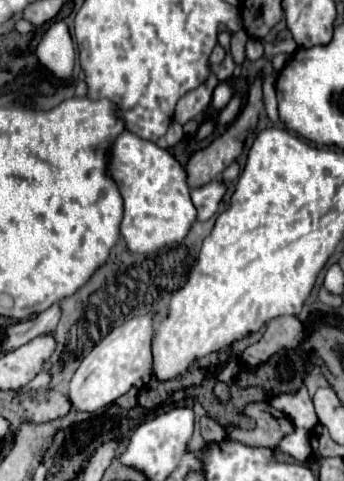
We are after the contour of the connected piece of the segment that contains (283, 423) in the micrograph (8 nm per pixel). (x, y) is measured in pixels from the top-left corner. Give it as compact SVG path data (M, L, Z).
M256 401L248 403L242 413L250 419L256 421L256 427L252 431L242 431L234 429L226 433L226 439L238 441L248 447L266 447L266 449L276 449L278 443L294 431L294 423L288 415L282 411L274 409L270 401Z

